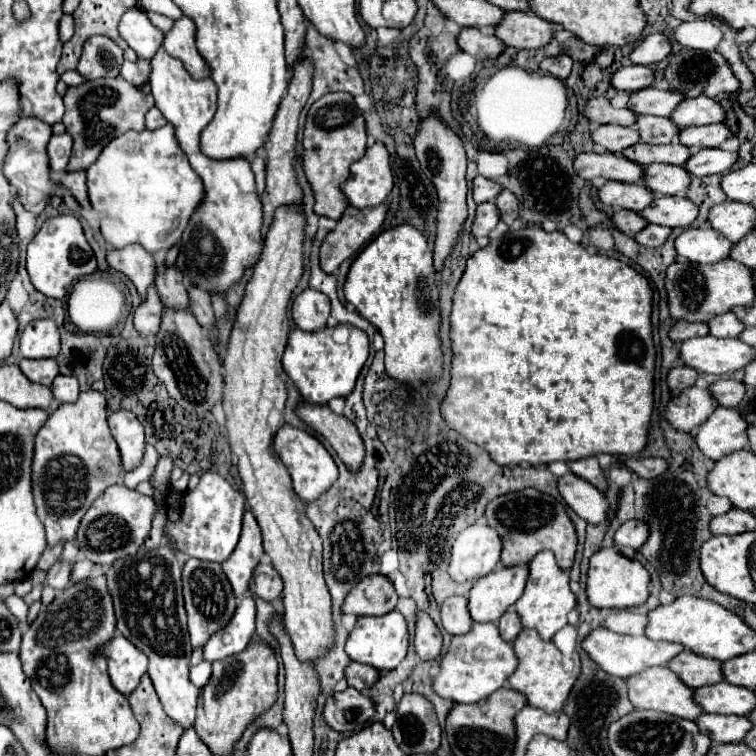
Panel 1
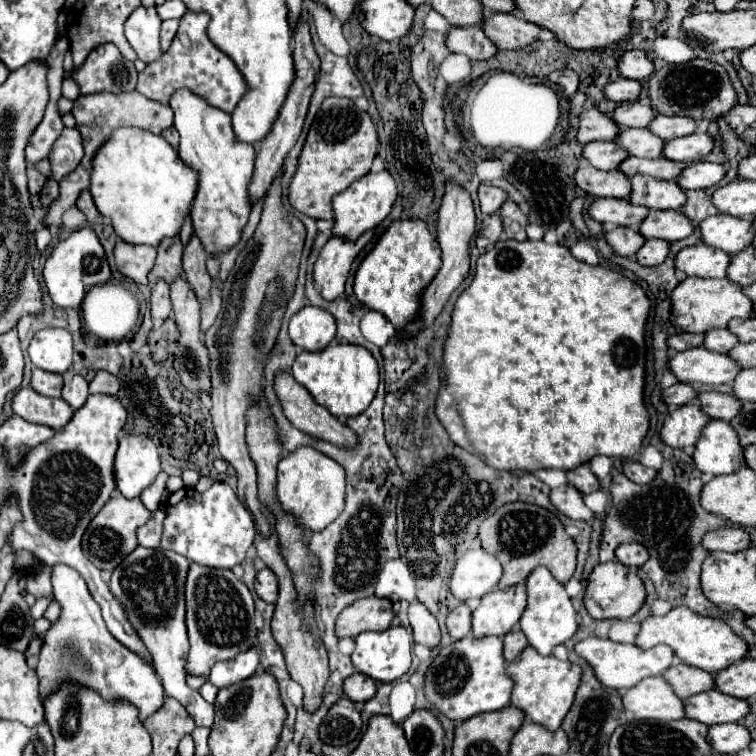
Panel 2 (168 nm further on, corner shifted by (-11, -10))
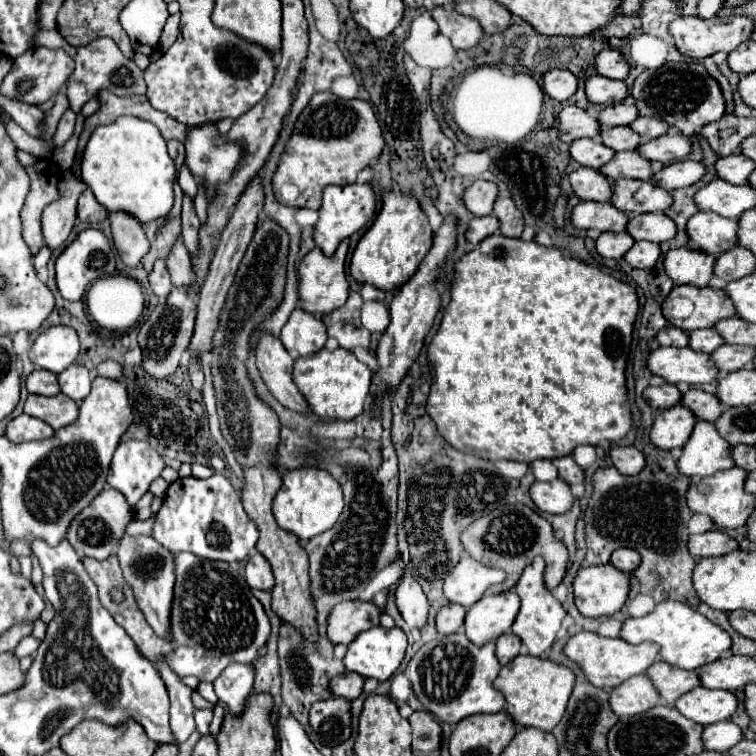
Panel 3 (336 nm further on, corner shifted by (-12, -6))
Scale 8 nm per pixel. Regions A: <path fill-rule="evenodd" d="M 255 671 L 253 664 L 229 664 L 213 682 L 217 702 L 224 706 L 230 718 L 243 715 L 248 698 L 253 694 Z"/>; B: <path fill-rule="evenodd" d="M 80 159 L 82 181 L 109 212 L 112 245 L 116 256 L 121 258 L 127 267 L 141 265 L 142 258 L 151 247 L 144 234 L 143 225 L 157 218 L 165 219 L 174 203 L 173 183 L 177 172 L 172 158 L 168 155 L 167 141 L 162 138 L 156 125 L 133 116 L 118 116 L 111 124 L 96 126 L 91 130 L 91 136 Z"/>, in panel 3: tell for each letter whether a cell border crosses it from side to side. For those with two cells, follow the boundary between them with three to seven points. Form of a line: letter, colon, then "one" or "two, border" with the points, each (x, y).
A: one
B: two, border (109, 213), (111, 211), (123, 210), (133, 215), (143, 224)

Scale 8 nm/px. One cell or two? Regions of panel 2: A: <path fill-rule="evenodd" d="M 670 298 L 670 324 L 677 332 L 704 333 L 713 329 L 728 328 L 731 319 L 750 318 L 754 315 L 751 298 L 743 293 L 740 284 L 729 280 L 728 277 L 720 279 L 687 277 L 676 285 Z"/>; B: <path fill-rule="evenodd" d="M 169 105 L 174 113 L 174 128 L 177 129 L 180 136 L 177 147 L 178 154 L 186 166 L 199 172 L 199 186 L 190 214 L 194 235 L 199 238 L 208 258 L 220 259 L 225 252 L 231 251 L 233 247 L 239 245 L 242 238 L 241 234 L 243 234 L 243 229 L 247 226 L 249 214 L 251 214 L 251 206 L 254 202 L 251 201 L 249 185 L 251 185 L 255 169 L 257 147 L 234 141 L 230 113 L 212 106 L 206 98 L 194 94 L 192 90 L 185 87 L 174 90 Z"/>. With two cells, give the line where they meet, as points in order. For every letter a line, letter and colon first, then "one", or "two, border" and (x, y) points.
A: one
B: one

